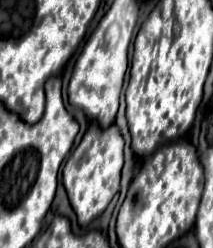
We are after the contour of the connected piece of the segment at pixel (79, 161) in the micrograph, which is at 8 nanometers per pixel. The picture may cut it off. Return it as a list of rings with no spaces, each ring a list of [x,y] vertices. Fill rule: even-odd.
[[[96,123],[90,125],[90,129],[84,133],[80,145],[74,149],[74,153],[68,157],[64,165],[64,187],[70,199],[72,209],[78,215],[78,225],[86,227],[92,219],[104,213],[112,197],[120,191],[120,171],[124,163],[124,139],[116,125],[110,125],[108,129],[100,129]]]

